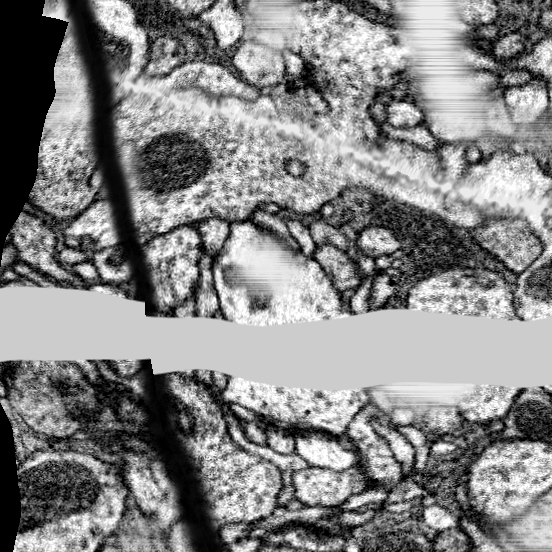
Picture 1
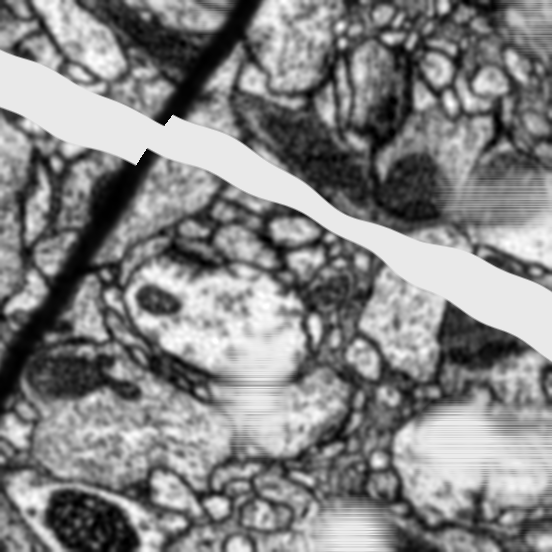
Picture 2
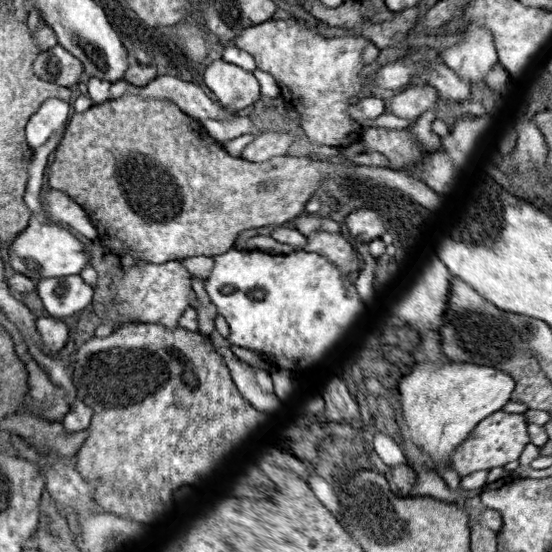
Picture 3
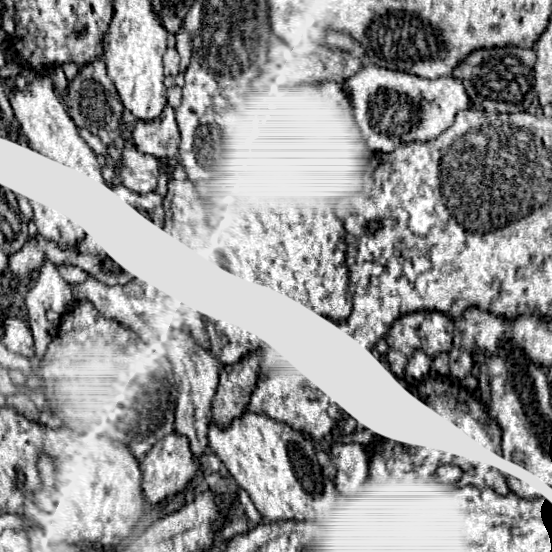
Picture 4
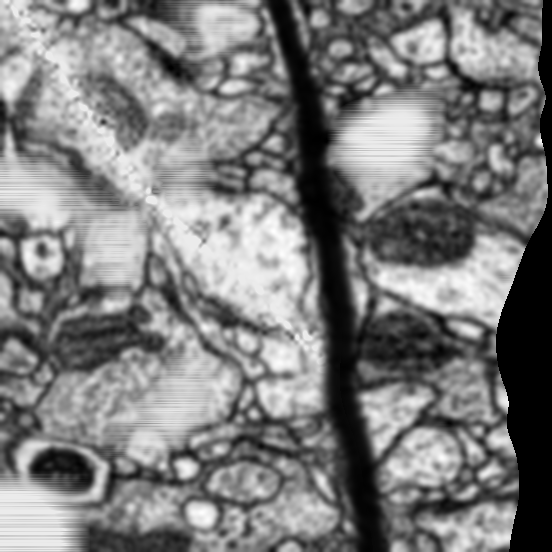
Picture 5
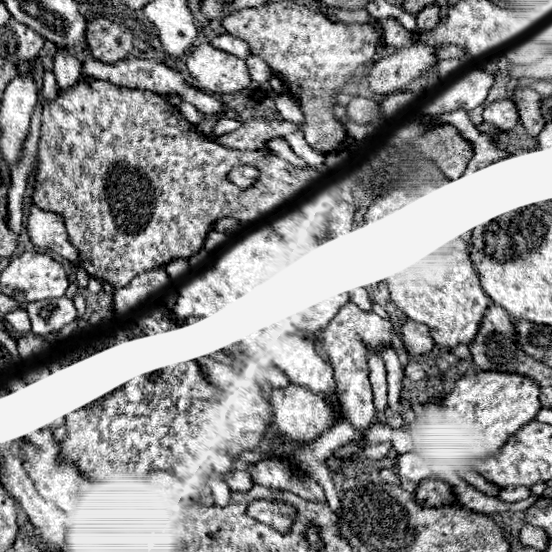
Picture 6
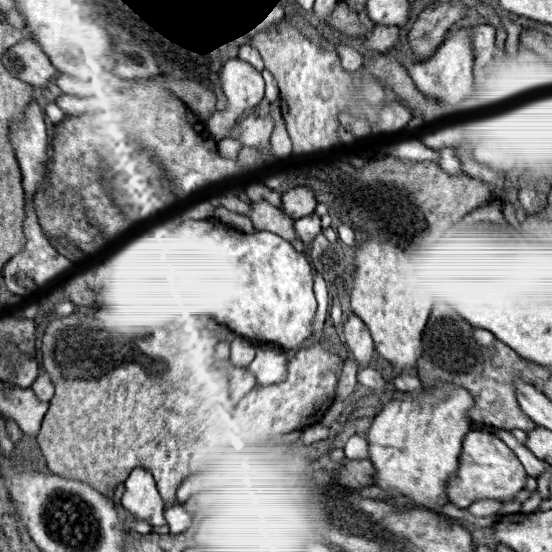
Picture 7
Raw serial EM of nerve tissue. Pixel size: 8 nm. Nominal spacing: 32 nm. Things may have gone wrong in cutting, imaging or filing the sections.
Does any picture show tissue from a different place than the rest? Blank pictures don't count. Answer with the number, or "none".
4

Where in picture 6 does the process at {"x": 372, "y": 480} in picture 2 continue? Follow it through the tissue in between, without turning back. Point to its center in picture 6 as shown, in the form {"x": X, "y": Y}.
{"x": 432, "y": 492}

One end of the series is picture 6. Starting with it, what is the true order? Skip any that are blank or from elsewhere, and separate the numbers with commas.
6, 1, 3, 5, 7, 2

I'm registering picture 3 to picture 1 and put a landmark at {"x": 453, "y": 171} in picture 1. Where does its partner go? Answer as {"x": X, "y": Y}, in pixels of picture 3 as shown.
{"x": 426, "y": 144}

